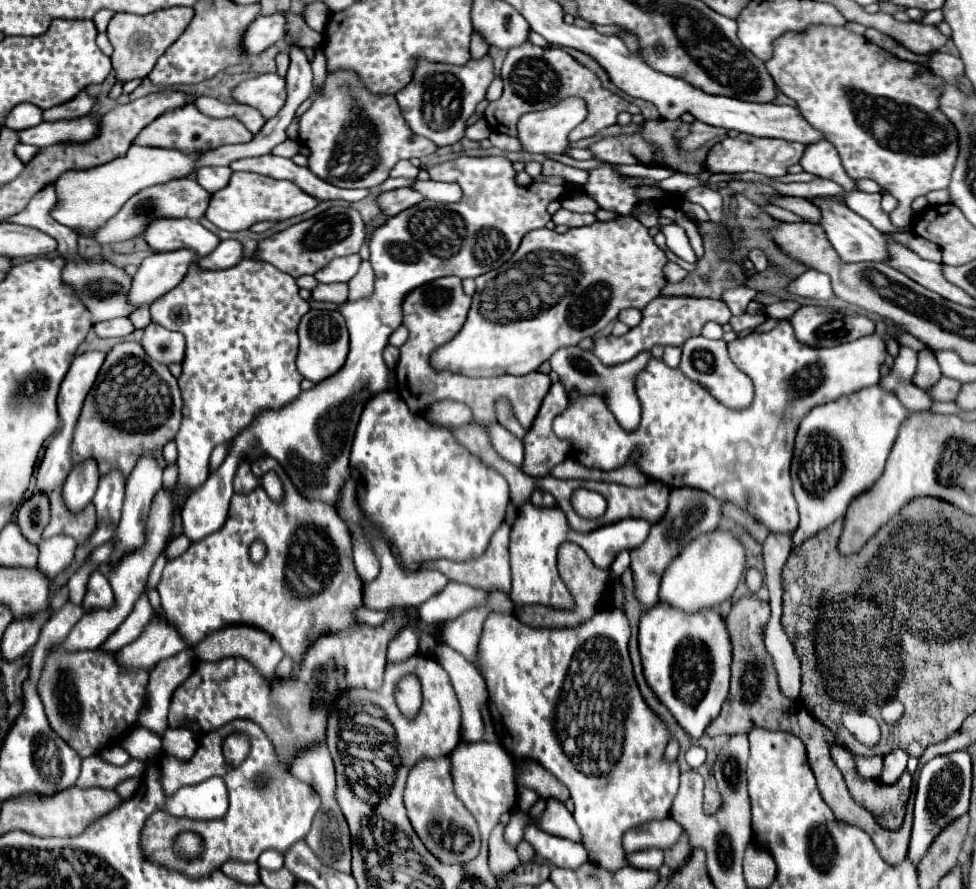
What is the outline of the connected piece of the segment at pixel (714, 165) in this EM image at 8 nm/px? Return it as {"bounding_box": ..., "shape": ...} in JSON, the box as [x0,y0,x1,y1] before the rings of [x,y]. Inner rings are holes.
{"bounding_box":[704,133,804,177],"shape":[[[740,133],[736,139],[726,137],[724,141],[716,143],[708,151],[704,167],[710,173],[746,173],[746,171],[754,171],[754,173],[764,173],[766,177],[780,177],[780,175],[788,173],[790,165],[796,165],[800,161],[802,153],[804,153],[802,143],[788,143],[788,141],[782,141],[782,139],[760,139],[760,137]],[[784,149],[792,149],[790,159],[782,157]]]}

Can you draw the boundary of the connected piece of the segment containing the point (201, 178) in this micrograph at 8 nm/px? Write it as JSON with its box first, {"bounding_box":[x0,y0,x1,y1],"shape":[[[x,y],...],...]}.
{"bounding_box":[196,167,232,195],"shape":[[[200,167],[196,171],[196,181],[202,189],[206,189],[210,195],[224,189],[230,183],[232,169],[230,167]]]}

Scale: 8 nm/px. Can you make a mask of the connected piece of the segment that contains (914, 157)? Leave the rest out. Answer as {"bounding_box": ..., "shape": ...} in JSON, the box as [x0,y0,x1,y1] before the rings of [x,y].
{"bounding_box":[766,25,958,227],"shape":[[[812,25],[800,33],[790,31],[780,35],[772,43],[772,57],[766,61],[766,69],[778,89],[796,101],[802,117],[836,147],[848,177],[872,179],[898,199],[898,207],[890,213],[896,227],[912,223],[912,201],[916,197],[948,187],[958,151],[956,129],[940,111],[936,111],[942,81],[926,69],[896,59],[846,27],[830,25]]]}

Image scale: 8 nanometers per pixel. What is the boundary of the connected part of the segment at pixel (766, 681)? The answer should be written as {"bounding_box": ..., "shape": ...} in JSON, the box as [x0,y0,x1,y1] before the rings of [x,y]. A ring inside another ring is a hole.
{"bounding_box":[706,595,912,865],"shape":[[[750,595],[750,597],[742,597],[740,601],[736,601],[732,605],[732,611],[726,617],[726,625],[732,637],[732,645],[734,645],[734,661],[732,661],[732,681],[730,681],[730,695],[728,701],[724,703],[720,715],[706,727],[706,735],[708,737],[716,737],[716,735],[736,735],[736,733],[750,733],[754,727],[768,727],[768,729],[784,729],[790,733],[796,733],[802,743],[808,749],[808,761],[810,767],[816,775],[818,781],[818,789],[822,799],[826,801],[826,805],[834,811],[836,817],[840,817],[844,823],[856,825],[862,831],[866,831],[880,857],[888,863],[888,865],[898,865],[906,859],[906,849],[908,849],[908,839],[910,839],[910,831],[912,831],[912,815],[906,815],[900,831],[884,831],[876,819],[872,817],[870,811],[866,811],[862,805],[858,805],[852,795],[848,793],[848,787],[844,783],[844,777],[840,773],[840,769],[836,767],[836,763],[830,757],[830,747],[832,743],[840,745],[838,737],[824,727],[820,721],[816,721],[798,701],[788,699],[778,685],[778,675],[774,669],[774,661],[770,657],[770,653],[764,647],[764,639],[762,639],[762,629],[766,625],[770,617],[770,607],[766,601],[760,601],[758,597]]]}

